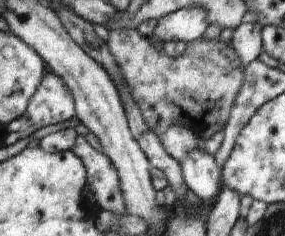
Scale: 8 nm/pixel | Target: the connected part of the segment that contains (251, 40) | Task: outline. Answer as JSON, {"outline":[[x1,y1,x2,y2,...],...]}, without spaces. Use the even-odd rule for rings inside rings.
{"outline":[[241,23,235,30,230,44,236,50,238,58,242,60,242,65,247,66,250,62,258,59,262,51,262,24]]}

